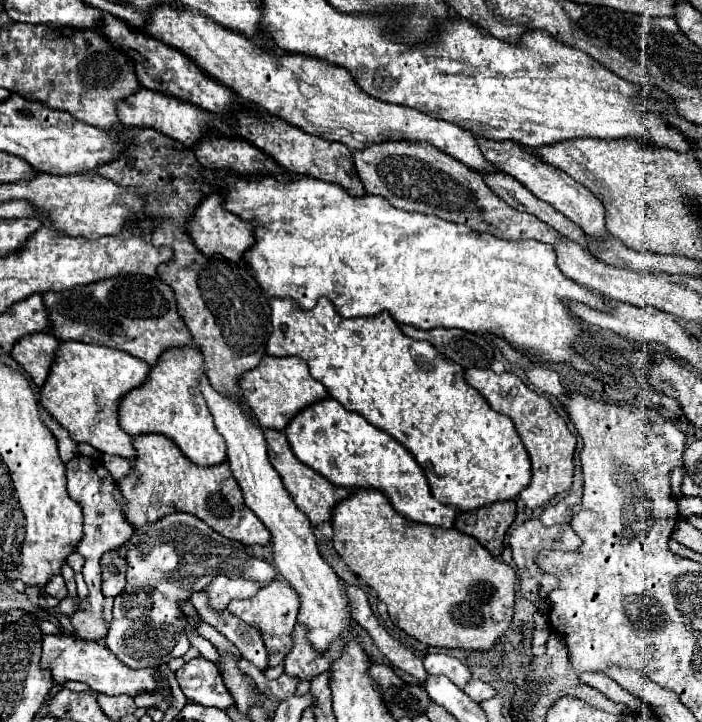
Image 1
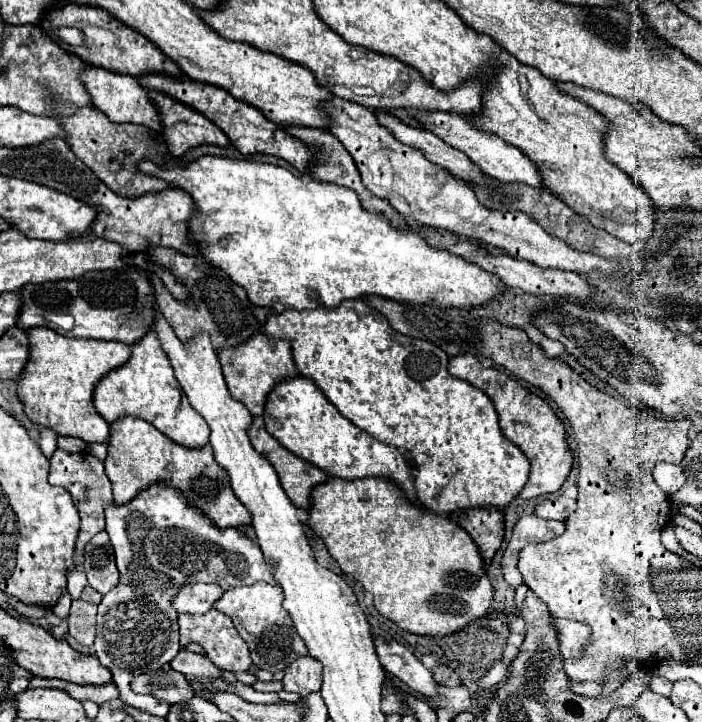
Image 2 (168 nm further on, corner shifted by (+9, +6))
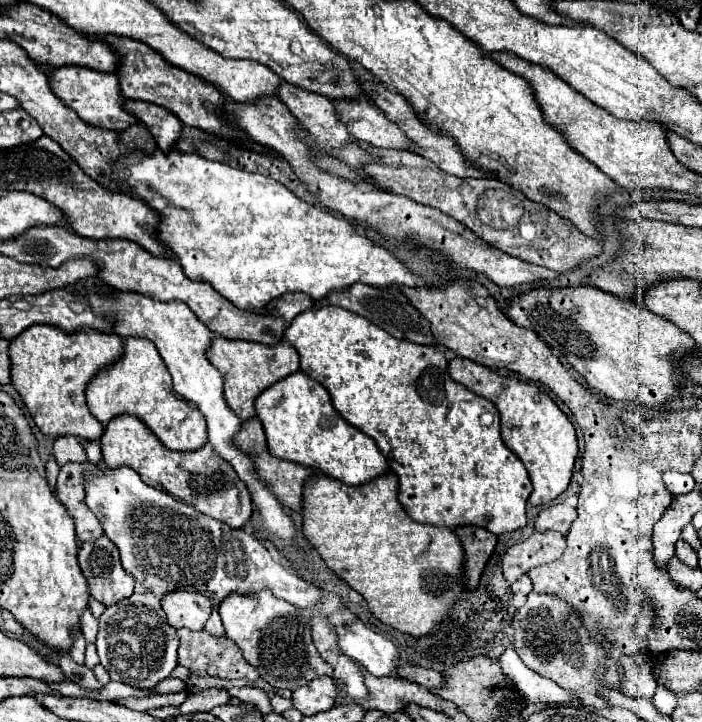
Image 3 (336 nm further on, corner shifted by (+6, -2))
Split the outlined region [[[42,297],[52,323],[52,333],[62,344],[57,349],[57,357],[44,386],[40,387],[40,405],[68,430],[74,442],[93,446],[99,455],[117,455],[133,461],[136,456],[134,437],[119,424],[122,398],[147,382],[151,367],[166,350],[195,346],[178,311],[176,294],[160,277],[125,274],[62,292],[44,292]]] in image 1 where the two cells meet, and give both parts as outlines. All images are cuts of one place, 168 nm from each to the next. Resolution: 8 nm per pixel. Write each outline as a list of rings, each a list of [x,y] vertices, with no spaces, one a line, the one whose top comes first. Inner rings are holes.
[[[117,275],[62,292],[44,292],[42,297],[52,323],[52,333],[62,342],[78,341],[116,348],[144,360],[150,367],[156,364],[169,348],[195,346],[194,338],[178,311],[176,294],[160,277]]]
[[[78,341],[62,342],[51,372],[40,387],[40,405],[68,430],[74,442],[93,446],[99,455],[117,455],[133,461],[136,456],[134,437],[119,424],[119,405],[131,390],[147,382],[150,370],[144,360],[116,348]]]

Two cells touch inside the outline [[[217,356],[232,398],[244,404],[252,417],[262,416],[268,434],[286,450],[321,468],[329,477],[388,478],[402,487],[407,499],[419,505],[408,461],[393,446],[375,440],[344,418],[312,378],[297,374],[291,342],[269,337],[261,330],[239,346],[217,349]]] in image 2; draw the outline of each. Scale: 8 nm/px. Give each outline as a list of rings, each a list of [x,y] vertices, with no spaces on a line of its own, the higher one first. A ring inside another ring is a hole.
[[[262,330],[239,346],[217,349],[217,356],[232,398],[244,404],[252,417],[262,416],[268,393],[278,382],[297,376],[291,342],[269,337]]]
[[[297,374],[294,378],[278,382],[268,393],[262,418],[268,434],[278,443],[292,454],[321,468],[329,477],[343,480],[388,478],[402,487],[407,499],[419,505],[410,465],[404,456],[393,446],[375,440],[344,418],[312,378]]]

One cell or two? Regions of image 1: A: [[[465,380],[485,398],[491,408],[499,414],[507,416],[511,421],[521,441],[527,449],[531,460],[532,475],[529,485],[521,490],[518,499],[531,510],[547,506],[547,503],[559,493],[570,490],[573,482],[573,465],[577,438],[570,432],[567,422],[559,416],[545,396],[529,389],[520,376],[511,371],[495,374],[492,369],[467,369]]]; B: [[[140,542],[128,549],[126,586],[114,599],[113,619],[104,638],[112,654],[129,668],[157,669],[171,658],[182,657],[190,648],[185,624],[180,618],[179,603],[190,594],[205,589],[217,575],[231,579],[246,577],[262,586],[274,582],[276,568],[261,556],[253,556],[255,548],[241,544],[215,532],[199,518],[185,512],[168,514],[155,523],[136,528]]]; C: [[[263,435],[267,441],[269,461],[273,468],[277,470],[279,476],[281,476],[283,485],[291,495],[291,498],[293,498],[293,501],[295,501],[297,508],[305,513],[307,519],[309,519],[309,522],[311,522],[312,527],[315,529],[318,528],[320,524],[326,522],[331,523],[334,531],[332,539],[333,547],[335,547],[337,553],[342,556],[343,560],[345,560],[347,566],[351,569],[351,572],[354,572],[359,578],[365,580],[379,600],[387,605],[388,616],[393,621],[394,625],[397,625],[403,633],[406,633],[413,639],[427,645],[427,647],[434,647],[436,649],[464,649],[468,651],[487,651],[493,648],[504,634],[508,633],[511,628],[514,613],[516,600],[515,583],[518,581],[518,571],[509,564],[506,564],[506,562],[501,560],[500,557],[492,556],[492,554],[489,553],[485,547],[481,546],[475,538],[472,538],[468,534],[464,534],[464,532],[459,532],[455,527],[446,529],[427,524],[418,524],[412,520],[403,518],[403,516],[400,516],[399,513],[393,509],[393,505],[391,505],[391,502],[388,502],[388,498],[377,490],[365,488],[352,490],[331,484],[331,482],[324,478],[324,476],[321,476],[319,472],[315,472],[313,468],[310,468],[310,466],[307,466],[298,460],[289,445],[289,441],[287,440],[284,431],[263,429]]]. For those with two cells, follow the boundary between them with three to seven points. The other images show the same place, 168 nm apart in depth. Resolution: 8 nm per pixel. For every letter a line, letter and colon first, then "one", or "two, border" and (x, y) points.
A: one
B: one
C: two, border (353, 490), (336, 504), (332, 510), (330, 521)

